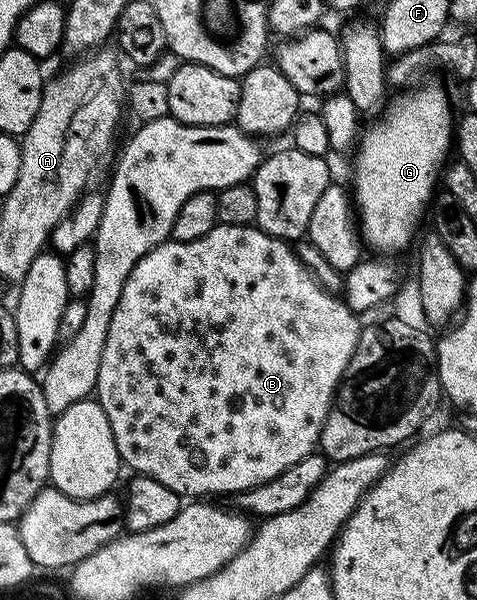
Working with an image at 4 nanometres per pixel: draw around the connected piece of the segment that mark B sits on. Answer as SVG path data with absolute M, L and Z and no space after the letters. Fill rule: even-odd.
M218 225L211 229L211 233L199 237L199 241L161 243L146 253L135 269L131 269L131 277L127 277L127 285L123 285L119 305L115 305L111 329L107 329L107 345L103 345L95 398L103 413L107 413L107 421L111 421L117 452L121 455L122 464L128 470L130 467L130 472L151 477L167 485L167 489L175 489L175 493L183 497L232 496L255 485L263 485L263 481L271 481L271 477L279 477L283 469L291 469L295 461L303 461L303 457L318 450L325 418L333 405L337 386L341 384L343 373L355 353L361 328L356 314L347 306L344 298L321 288L313 274L297 260L296 250L286 240L276 239L256 225ZM137 335L145 343L137 343Z

